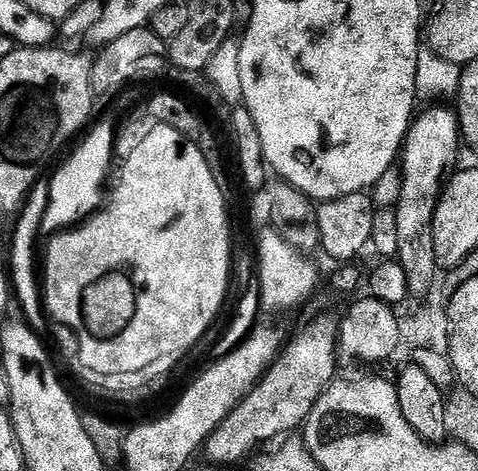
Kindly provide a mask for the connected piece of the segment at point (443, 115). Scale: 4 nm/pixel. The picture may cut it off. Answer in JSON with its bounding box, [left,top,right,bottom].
[395,107,461,223]

